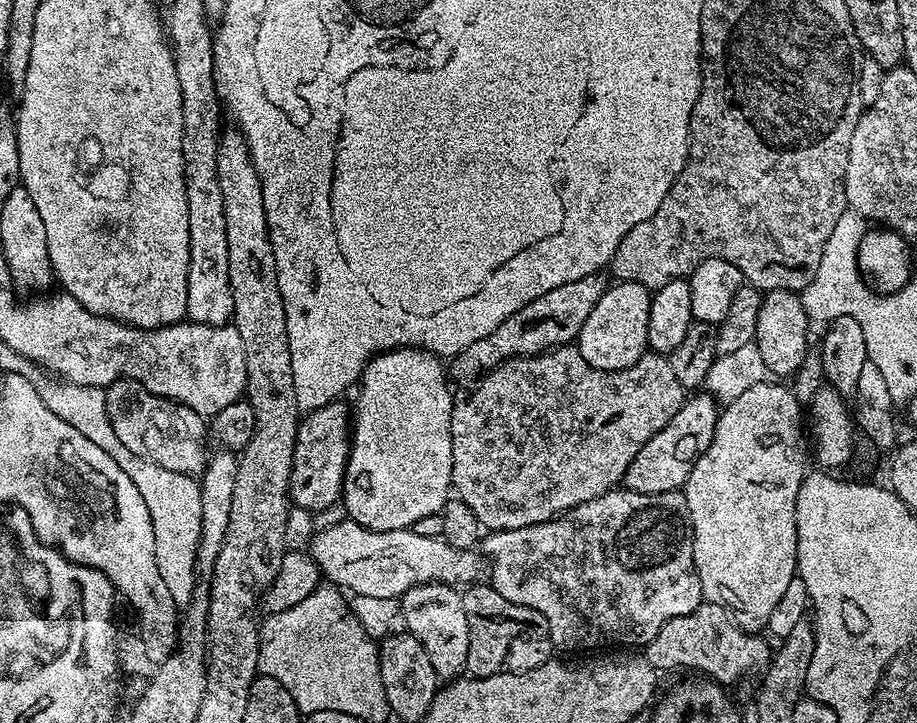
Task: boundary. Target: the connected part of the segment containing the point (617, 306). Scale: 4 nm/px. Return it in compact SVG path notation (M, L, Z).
M621 280L613 283L598 298L598 306L590 310L590 318L582 322L578 347L582 358L590 366L607 372L617 372L634 366L648 348L648 327L650 326L650 302L652 292L638 286L638 282Z

